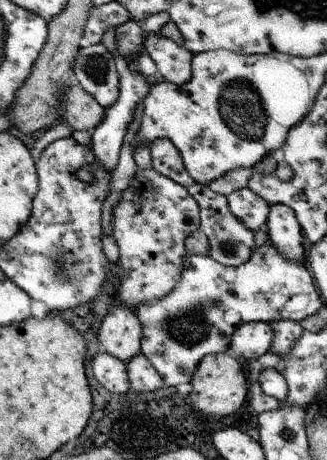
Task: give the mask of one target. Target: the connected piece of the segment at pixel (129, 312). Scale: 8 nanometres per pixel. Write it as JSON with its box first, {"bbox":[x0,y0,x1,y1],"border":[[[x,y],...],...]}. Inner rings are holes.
{"bbox":[99,300,142,363],"border":[[[115,300],[101,325],[99,341],[105,352],[127,363],[141,353],[142,322],[134,310]]]}

